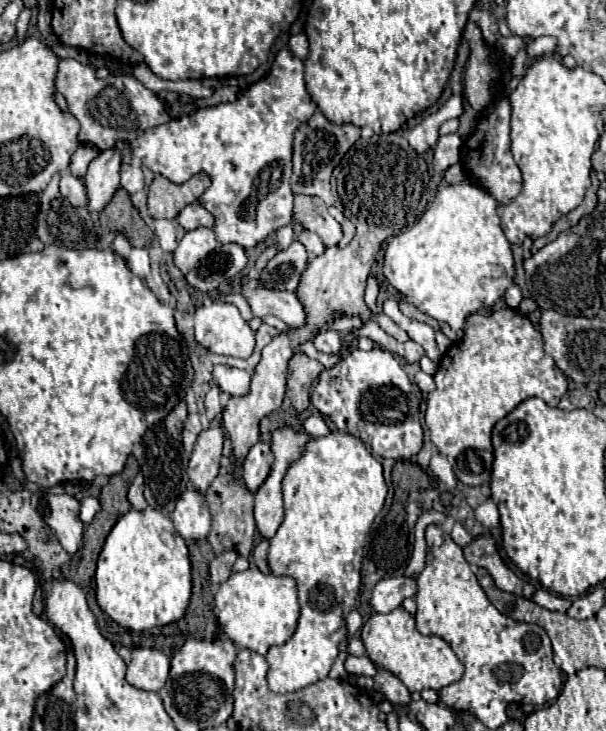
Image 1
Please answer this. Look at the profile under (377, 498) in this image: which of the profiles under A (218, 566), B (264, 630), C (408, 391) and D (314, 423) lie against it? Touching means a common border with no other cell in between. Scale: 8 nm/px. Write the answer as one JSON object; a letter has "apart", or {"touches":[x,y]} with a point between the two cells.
{"A":"apart","B":{"touches":[297,604]},"C":{"touches":[360,439]},"D":{"touches":[323,435]}}

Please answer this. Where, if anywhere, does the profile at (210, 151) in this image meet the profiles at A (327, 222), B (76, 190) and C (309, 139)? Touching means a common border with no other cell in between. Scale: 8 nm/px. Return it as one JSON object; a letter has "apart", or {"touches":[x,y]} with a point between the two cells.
{"A":{"touches":[292,207]},"B":"apart","C":{"touches":[292,153]}}

